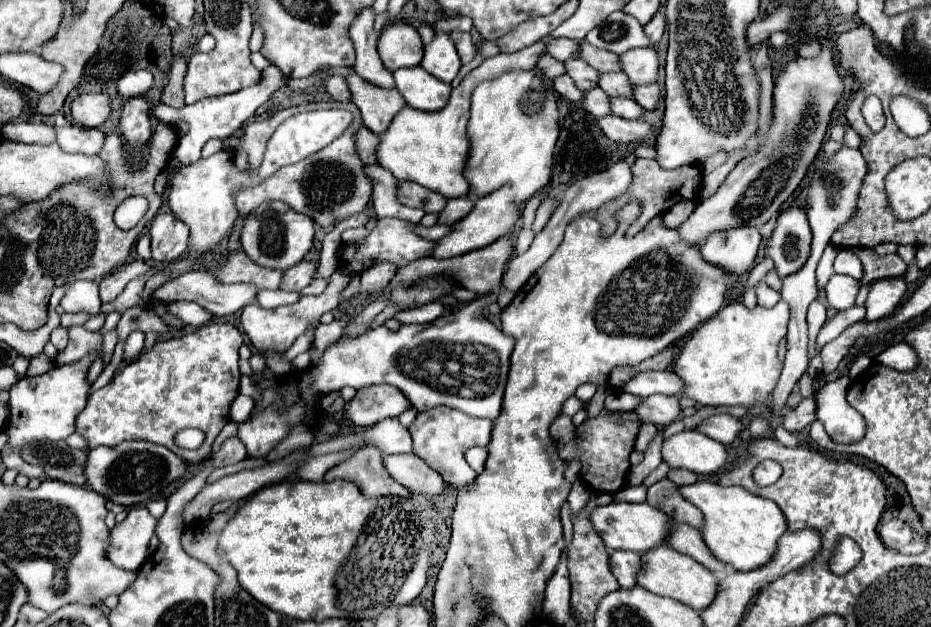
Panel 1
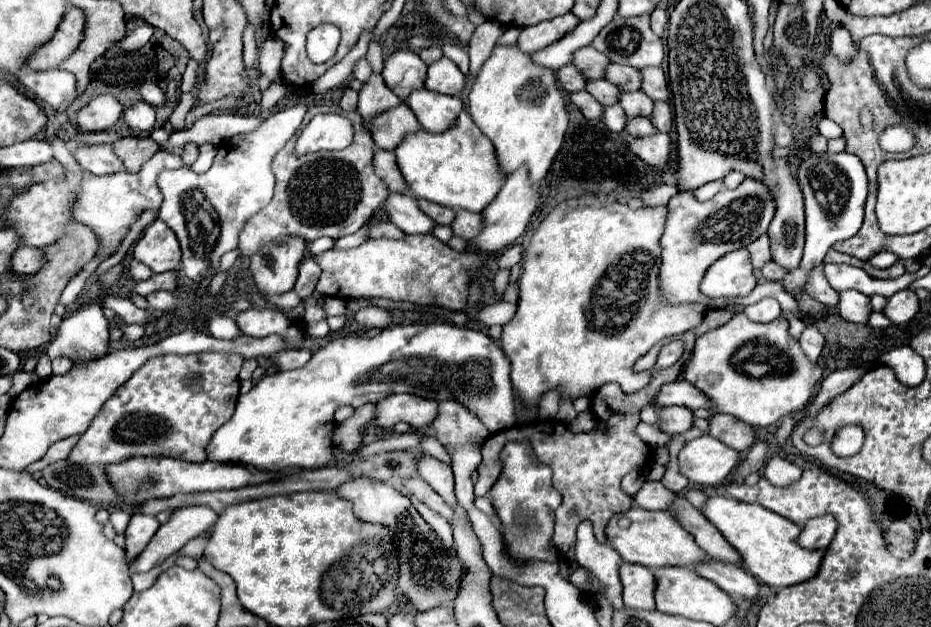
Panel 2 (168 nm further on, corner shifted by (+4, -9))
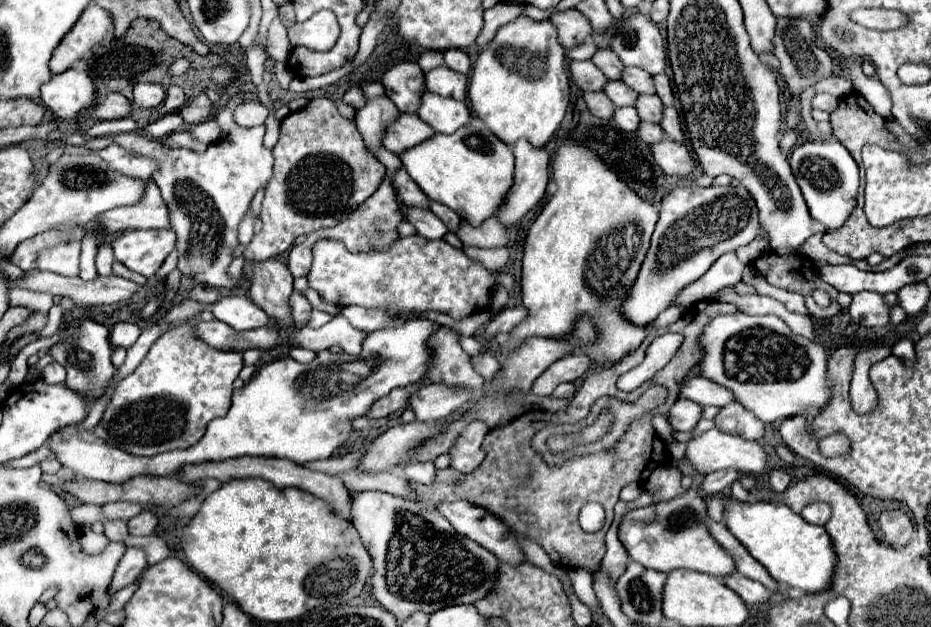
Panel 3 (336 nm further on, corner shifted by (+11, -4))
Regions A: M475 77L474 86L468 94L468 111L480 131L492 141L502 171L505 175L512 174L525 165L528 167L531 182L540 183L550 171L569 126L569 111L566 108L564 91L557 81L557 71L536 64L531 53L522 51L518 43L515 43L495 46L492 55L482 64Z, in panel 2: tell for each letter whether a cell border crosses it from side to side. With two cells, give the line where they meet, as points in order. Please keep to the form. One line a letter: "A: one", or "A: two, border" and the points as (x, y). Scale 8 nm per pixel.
A: one

